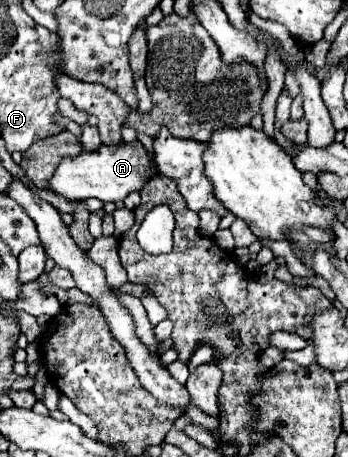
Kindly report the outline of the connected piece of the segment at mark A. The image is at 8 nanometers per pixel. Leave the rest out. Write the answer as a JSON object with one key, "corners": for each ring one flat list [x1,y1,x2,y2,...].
{"corners":[[140,142,134,146,100,146,96,152,82,152,74,158,62,158,56,166,52,178,48,180,50,190,62,194,64,198,82,202,88,198,98,198,102,202,118,202,132,190,140,190,148,180,148,154]]}

